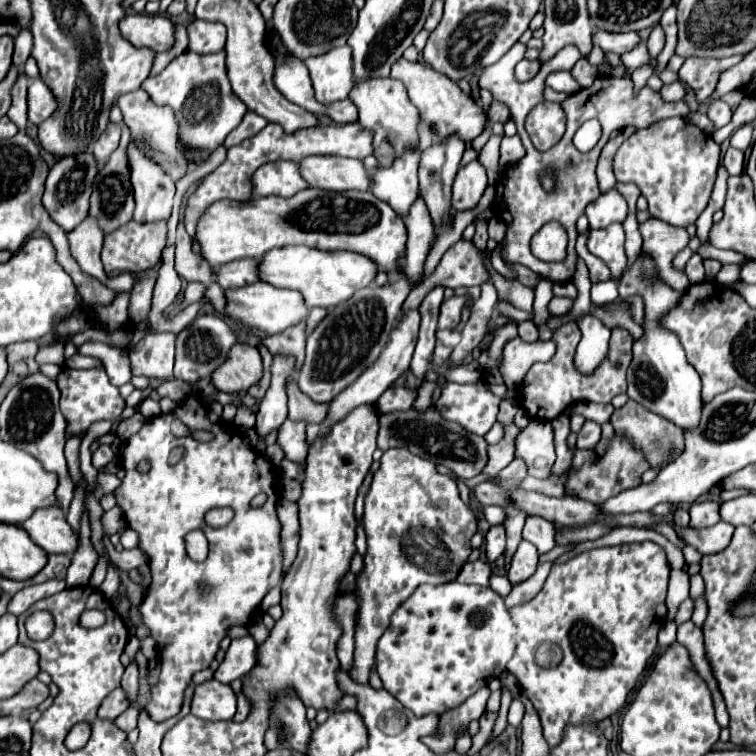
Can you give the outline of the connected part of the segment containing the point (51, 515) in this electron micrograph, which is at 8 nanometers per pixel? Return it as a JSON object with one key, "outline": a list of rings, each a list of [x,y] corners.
{"outline":[[[36,508],[22,528],[30,534],[32,542],[44,548],[48,554],[70,554],[78,546],[78,536],[66,522],[66,514],[60,508]]]}

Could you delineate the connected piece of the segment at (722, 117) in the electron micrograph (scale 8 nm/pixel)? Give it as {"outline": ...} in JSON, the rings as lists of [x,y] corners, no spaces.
{"outline":[[[714,101],[709,106],[706,116],[714,122],[716,128],[722,128],[730,122],[732,118],[733,111],[731,108],[723,101]]]}

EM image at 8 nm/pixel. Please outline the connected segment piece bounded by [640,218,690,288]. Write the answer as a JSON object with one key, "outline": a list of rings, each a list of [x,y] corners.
{"outline":[[[650,218],[640,224],[640,234],[644,238],[644,252],[648,252],[660,272],[660,278],[672,288],[678,286],[678,270],[672,268],[672,258],[688,246],[686,228],[672,228],[672,224],[664,224],[662,220]]]}

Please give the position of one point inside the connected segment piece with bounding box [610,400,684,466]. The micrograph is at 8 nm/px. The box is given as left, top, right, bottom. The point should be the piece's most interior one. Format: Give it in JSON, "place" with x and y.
{"place":[656,435]}

